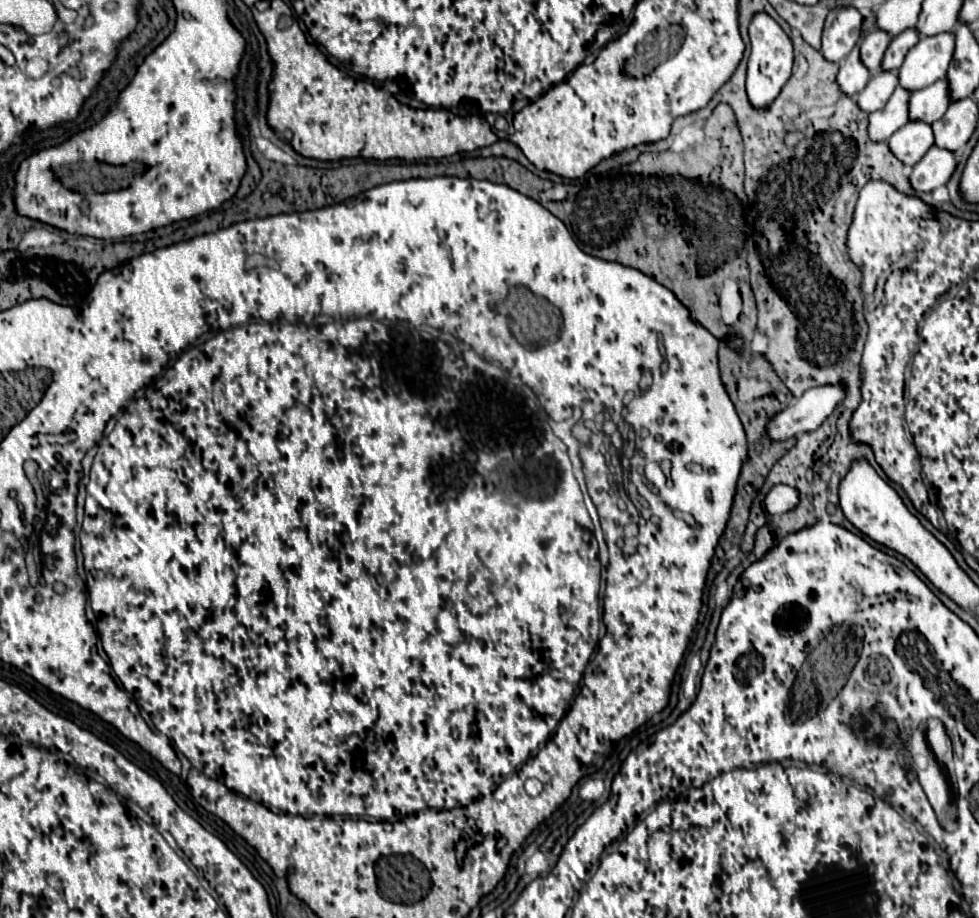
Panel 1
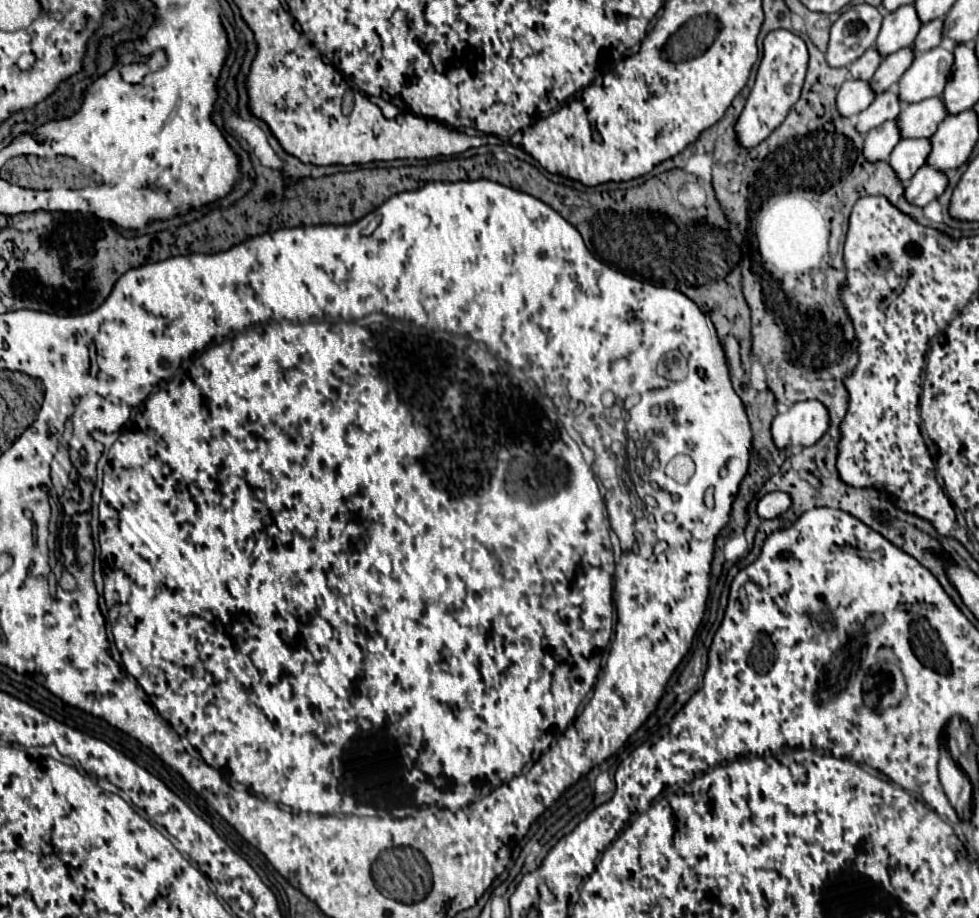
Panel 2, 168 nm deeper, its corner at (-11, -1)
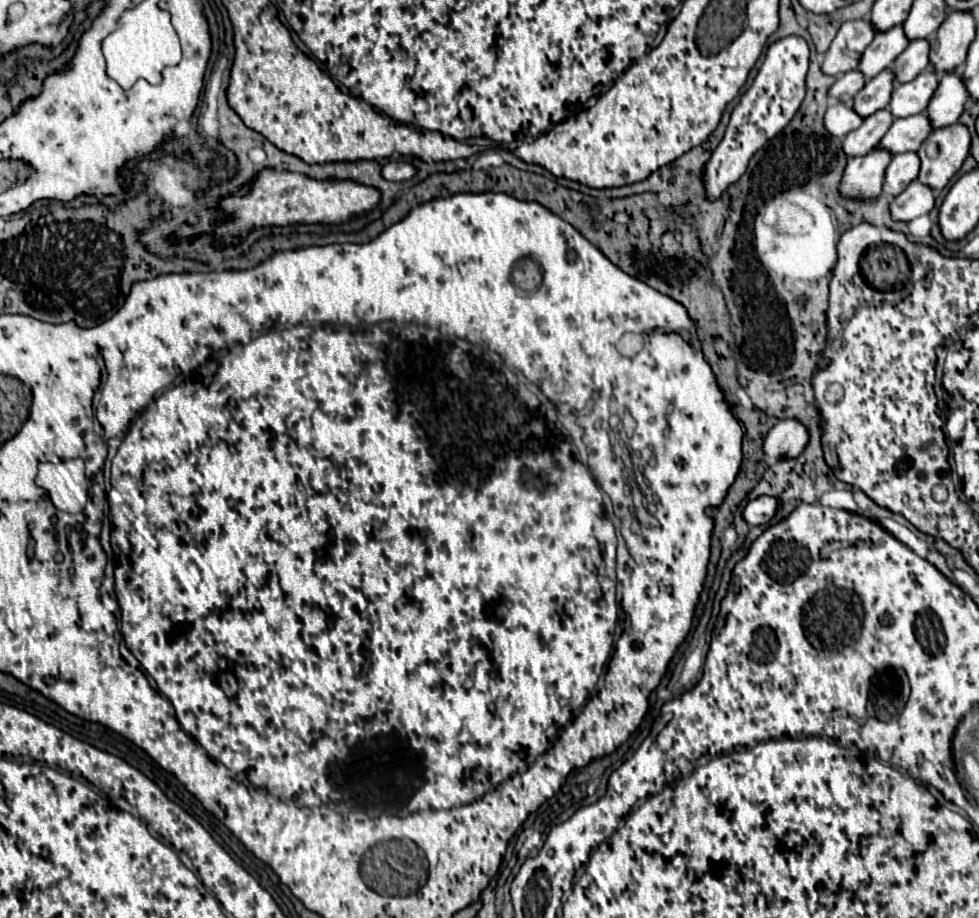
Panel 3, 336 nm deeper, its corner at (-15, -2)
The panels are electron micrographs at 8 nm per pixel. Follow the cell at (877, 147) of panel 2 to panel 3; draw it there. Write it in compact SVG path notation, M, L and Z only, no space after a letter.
M873 149L867 157L855 157L855 161L849 161L839 181L841 195L859 201L877 199L881 195L883 173L889 161L891 155L883 153L883 149Z

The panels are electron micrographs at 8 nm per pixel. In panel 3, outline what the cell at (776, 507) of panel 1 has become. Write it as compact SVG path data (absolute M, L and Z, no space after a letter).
M757 497L749 501L747 507L743 509L743 519L749 527L765 525L771 521L777 507L779 507L779 501L775 501L773 497Z

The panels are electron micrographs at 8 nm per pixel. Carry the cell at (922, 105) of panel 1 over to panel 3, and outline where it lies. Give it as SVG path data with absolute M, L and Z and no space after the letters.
M919 113L915 117L895 119L889 131L883 135L883 139L877 143L877 149L885 149L891 155L917 151L931 131L933 129L925 113Z

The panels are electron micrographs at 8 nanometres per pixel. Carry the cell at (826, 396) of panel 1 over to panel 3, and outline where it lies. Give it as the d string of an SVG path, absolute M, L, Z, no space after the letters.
M781 419L765 437L763 451L773 459L797 457L807 445L807 429L795 419Z

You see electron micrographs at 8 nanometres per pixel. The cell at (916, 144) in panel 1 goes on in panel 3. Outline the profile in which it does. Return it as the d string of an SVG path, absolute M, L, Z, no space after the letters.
M901 153L899 157L893 157L885 169L883 193L887 197L899 195L917 177L917 173L919 173L917 153Z

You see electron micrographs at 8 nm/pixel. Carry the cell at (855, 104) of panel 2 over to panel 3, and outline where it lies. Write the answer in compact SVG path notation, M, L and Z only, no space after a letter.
M833 103L825 113L825 129L827 129L827 133L831 133L835 137L843 137L843 135L851 133L861 123L863 123L863 119L847 105Z

